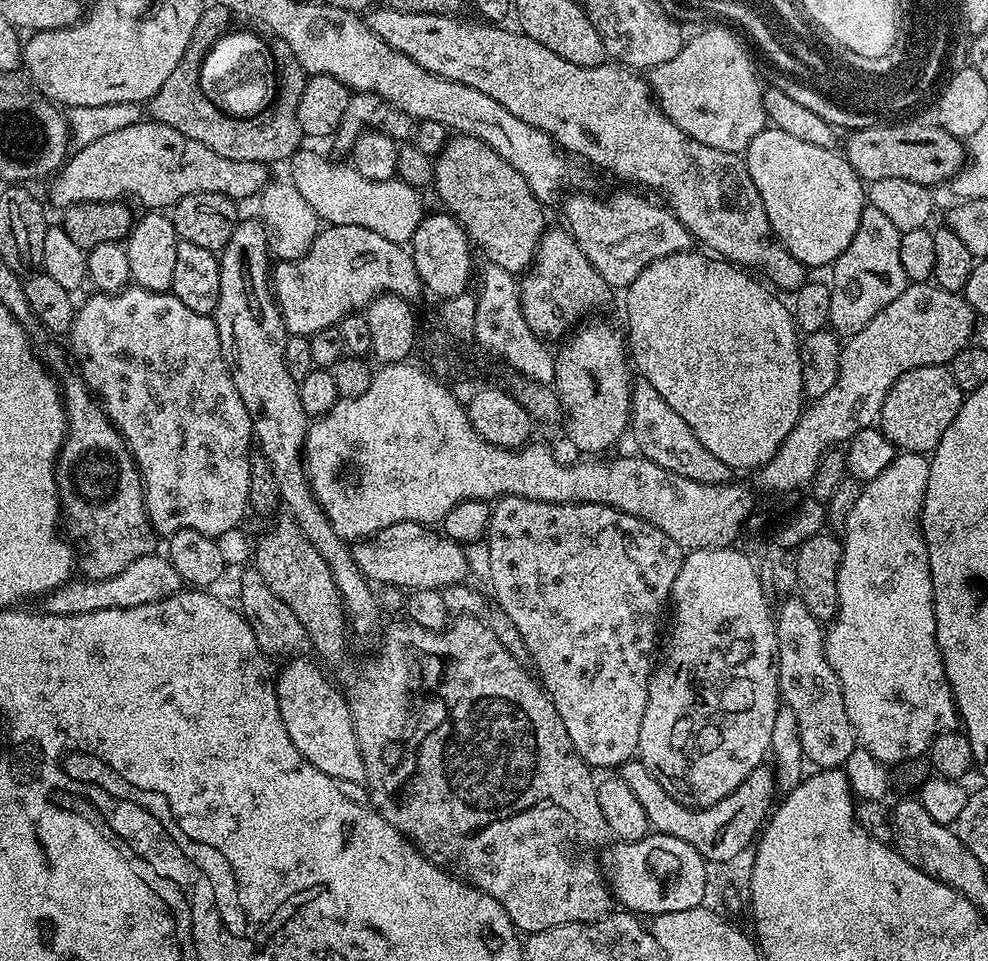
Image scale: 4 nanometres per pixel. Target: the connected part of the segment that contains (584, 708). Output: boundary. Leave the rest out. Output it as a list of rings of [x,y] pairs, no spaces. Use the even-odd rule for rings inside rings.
[[[501,496],[491,505],[492,517],[488,523],[488,531],[486,533],[486,545],[488,544],[488,576],[492,579],[492,592],[496,595],[496,600],[500,603],[499,611],[506,618],[510,618],[510,622],[514,622],[514,626],[518,630],[518,634],[522,634],[522,642],[526,646],[531,663],[536,663],[536,668],[540,671],[538,674],[539,683],[542,685],[548,697],[554,702],[554,706],[558,710],[558,718],[562,718],[562,726],[566,726],[566,734],[570,734],[570,742],[574,746],[574,750],[583,759],[585,764],[593,770],[599,768],[619,769],[621,764],[627,760],[633,759],[637,755],[640,747],[640,731],[642,730],[642,714],[646,714],[646,698],[648,697],[648,680],[654,671],[654,656],[652,660],[652,650],[656,644],[656,627],[660,624],[660,611],[665,611],[666,603],[669,601],[672,593],[672,586],[678,576],[678,570],[684,564],[686,555],[685,549],[680,548],[671,540],[666,538],[666,534],[662,534],[662,530],[655,528],[649,520],[643,520],[637,516],[631,516],[625,512],[620,512],[616,508],[611,508],[605,504],[551,504],[550,502],[542,502],[541,500],[531,500],[530,498],[522,498],[521,496]]]

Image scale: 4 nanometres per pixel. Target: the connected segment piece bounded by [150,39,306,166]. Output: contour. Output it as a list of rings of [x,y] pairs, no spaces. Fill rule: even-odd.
[[[273,39],[270,47],[272,57],[278,65],[278,91],[271,105],[256,116],[246,118],[229,116],[211,104],[199,86],[201,61],[188,58],[184,68],[176,68],[174,74],[170,74],[166,82],[162,82],[162,90],[158,90],[158,94],[152,96],[151,119],[158,124],[174,126],[182,134],[186,134],[186,138],[194,138],[194,142],[210,146],[210,150],[214,150],[224,158],[258,162],[269,166],[275,165],[275,160],[287,161],[302,144],[302,133],[296,120],[296,111],[299,99],[302,98],[306,73],[298,58],[294,58],[294,50],[290,50],[286,42]]]

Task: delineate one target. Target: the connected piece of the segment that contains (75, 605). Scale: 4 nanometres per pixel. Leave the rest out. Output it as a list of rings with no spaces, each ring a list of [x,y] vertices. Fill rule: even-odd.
[[[153,554],[130,562],[130,566],[126,566],[126,570],[122,570],[110,578],[102,580],[73,578],[67,584],[54,589],[52,592],[45,592],[42,596],[42,601],[44,601],[42,608],[50,616],[73,616],[94,610],[133,608],[134,606],[146,606],[170,598],[184,587],[184,579],[178,574],[178,570],[174,570],[174,566],[168,561],[167,555]]]

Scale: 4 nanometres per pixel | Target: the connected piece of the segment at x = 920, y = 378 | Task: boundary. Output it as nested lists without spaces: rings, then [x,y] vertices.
[[[943,364],[910,370],[899,376],[894,386],[888,389],[878,421],[880,433],[898,450],[931,454],[938,442],[942,442],[946,426],[954,422],[965,395]]]

